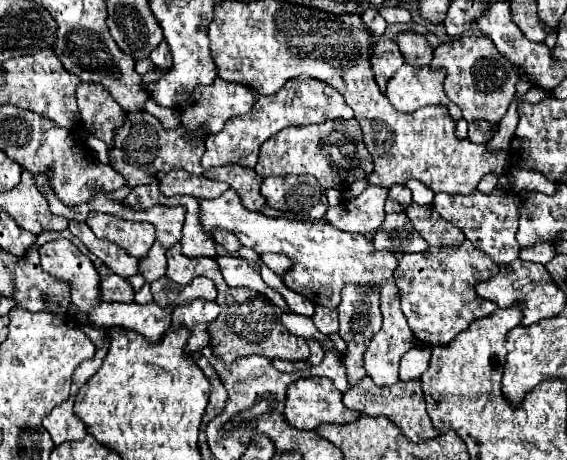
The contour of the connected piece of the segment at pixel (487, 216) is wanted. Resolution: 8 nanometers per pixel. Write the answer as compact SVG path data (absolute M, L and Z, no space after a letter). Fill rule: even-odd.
M492 190L490 194L474 192L470 196L460 196L460 194L446 194L440 192L434 196L434 208L436 212L458 226L464 236L482 252L486 252L496 264L510 264L512 260L518 258L520 246L514 238L518 230L518 206L514 202L514 194L506 190Z

